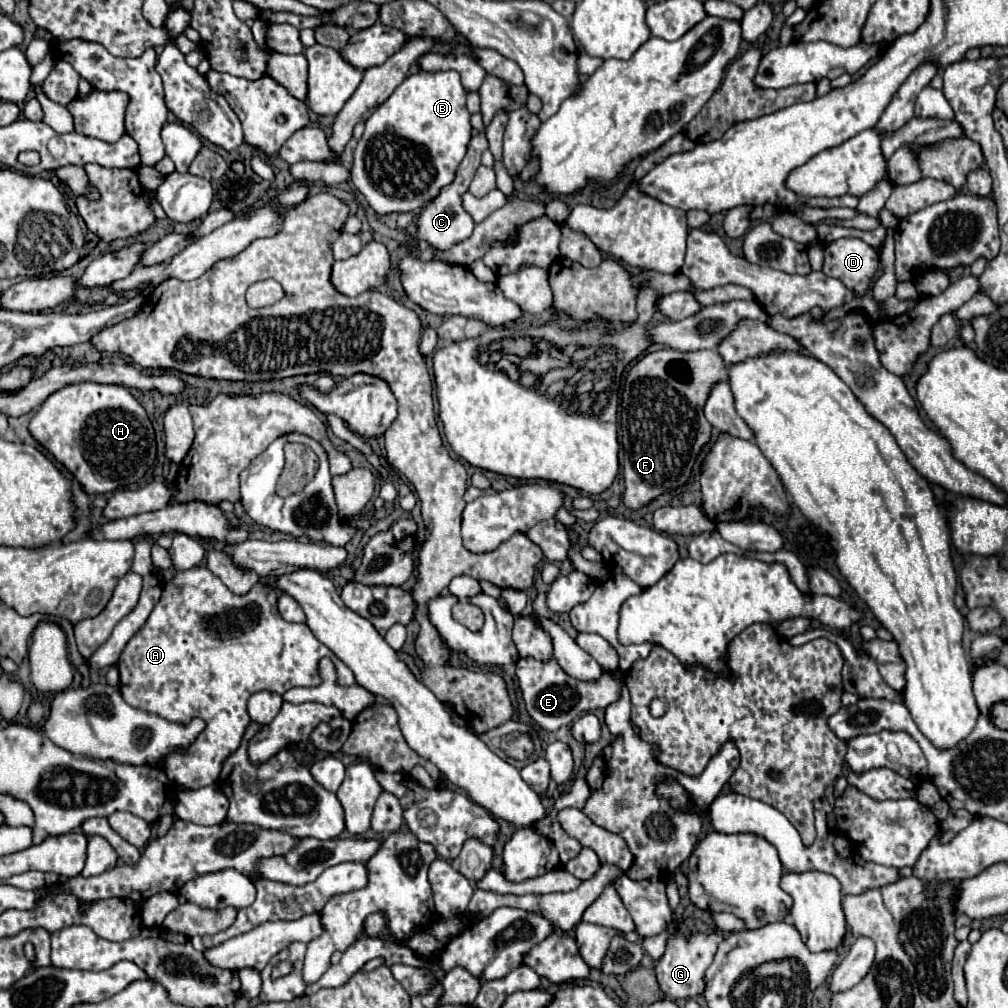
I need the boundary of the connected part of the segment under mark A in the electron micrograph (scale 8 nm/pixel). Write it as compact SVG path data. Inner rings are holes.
M196 566L176 572L172 580L164 582L160 602L154 606L146 624L124 646L118 660L120 694L132 708L158 714L160 718L176 724L188 724L192 718L202 718L206 722L206 728L184 752L174 752L160 760L172 782L186 788L216 784L218 770L222 770L222 758L240 746L240 738L250 724L246 702L254 692L270 690L284 694L294 686L318 686L318 662L322 656L330 656L334 662L340 686L356 684L352 670L330 648L326 648L306 624L292 624L280 614L276 616L276 602L278 596L270 584L258 582L246 594L238 596L230 592L218 576L210 574L208 568Z

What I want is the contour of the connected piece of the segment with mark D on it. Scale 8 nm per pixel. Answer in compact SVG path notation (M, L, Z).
M840 238L824 248L824 268L826 276L838 278L854 296L866 296L870 290L870 280L878 272L880 258L878 250L868 246L858 238Z

